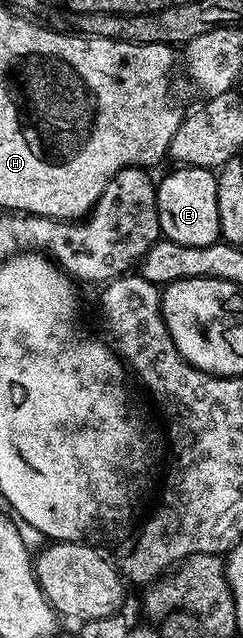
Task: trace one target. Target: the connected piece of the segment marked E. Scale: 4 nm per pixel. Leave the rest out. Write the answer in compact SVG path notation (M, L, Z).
M181 166L180 171L159 180L156 188L156 208L163 238L178 245L205 247L220 239L216 175L206 167Z

